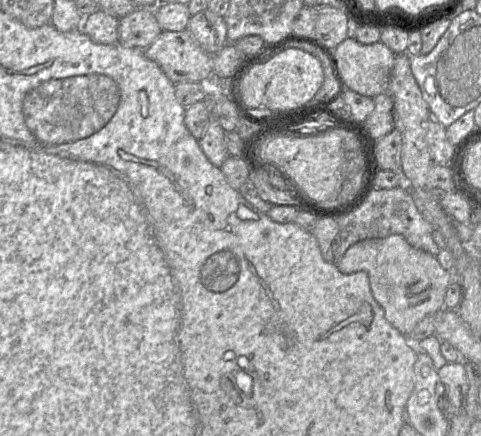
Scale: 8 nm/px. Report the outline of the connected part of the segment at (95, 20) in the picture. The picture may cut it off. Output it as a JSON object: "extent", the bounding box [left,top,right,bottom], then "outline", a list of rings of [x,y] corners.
{"extent":[79,10,119,43],"outline":[[[97,10],[84,16],[79,30],[96,43],[117,43],[119,40],[119,19],[102,10]]]}

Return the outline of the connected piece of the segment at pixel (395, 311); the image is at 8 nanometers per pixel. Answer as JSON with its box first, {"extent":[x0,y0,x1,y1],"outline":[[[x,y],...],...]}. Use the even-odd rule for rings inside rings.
{"extent":[336,234,454,336],"outline":[[[399,234],[385,238],[368,238],[352,244],[336,264],[343,274],[365,271],[368,274],[374,299],[384,310],[386,320],[404,336],[409,336],[417,323],[428,314],[444,308],[446,290],[454,278],[454,271],[444,269],[436,256],[413,247]]]}

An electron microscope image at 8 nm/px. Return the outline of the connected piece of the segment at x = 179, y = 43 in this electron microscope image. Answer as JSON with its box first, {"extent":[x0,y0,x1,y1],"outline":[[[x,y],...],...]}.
{"extent":[144,30,213,84],"outline":[[[163,30],[155,40],[144,49],[147,58],[159,65],[174,84],[179,82],[209,83],[213,78],[213,55],[205,52],[188,30]]]}

